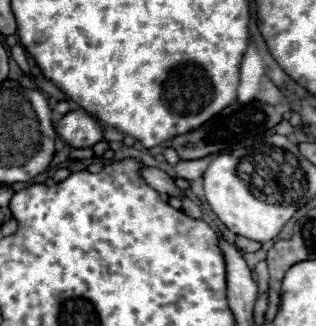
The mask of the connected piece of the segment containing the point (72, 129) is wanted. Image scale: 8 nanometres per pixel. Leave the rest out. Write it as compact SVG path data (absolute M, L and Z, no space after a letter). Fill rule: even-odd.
M85 110L67 112L55 124L55 130L71 148L91 148L103 138L99 122Z

